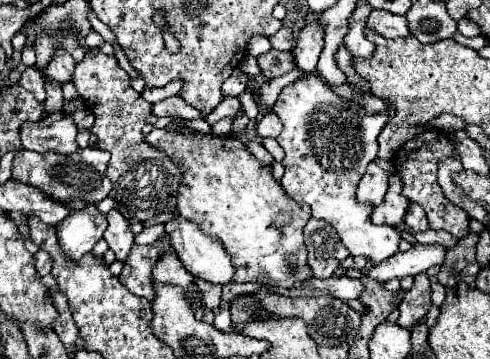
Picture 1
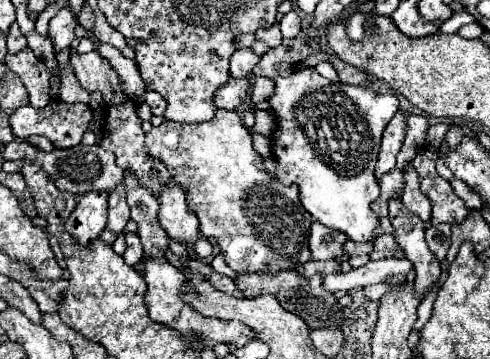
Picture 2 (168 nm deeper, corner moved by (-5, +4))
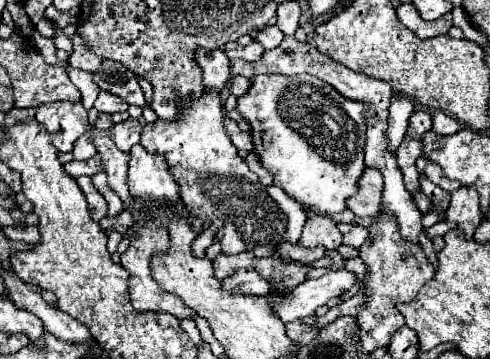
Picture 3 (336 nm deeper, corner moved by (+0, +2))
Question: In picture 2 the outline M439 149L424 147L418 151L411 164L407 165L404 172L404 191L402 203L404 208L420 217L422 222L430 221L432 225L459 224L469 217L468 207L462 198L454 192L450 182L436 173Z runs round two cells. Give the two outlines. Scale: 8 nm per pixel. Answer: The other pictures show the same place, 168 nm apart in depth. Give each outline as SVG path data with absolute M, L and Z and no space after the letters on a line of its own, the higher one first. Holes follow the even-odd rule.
M423 146L411 162L418 173L422 193L431 203L430 223L432 225L463 223L466 217L469 217L468 207L454 192L450 182L436 173L438 153L439 149Z
M411 164L407 165L403 172L404 191L401 200L404 208L420 217L422 222L430 221L432 207L428 197L422 193L418 173Z

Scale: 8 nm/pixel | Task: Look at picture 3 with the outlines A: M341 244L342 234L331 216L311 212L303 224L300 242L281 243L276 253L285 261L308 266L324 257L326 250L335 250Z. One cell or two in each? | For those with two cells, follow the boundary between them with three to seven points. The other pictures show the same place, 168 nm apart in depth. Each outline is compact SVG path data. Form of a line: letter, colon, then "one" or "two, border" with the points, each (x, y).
A: two, border (299, 242), (307, 246), (321, 244), (326, 249)

